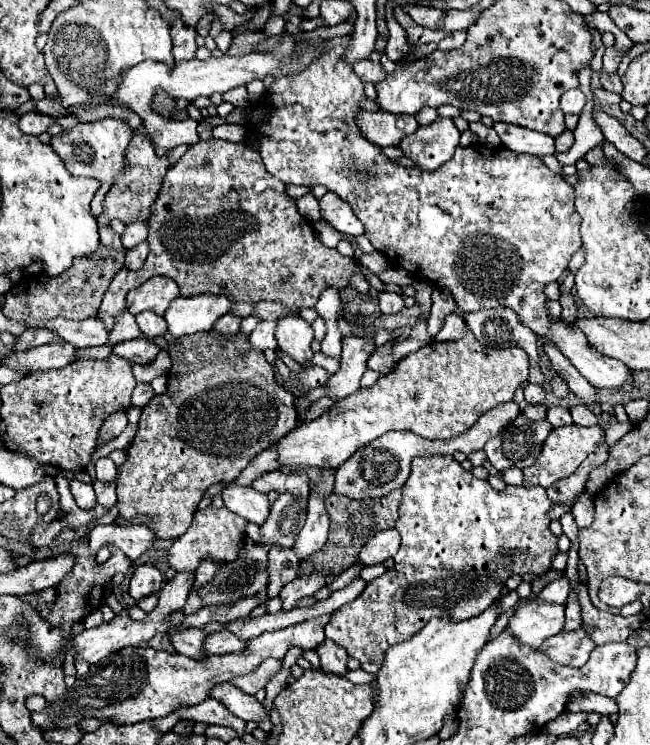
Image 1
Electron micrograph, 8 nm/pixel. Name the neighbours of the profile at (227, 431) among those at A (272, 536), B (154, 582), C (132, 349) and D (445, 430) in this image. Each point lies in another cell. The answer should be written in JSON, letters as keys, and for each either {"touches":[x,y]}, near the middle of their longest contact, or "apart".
{"A":"apart","B":"apart","C":{"touches":[157,344]},"D":{"touches":[285,434]}}

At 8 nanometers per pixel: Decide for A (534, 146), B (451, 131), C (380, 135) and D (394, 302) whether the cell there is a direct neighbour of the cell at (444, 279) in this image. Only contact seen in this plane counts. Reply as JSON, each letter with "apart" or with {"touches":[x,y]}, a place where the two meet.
{"A":{"touches":[520,152]},"B":{"touches":[439,166]},"C":{"touches":[362,133]},"D":"apart"}

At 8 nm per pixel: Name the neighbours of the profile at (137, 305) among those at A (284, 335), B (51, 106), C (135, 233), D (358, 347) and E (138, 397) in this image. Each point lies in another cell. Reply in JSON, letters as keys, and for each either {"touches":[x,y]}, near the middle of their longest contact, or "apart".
{"A":"apart","B":"apart","C":"apart","D":"apart","E":"apart"}

